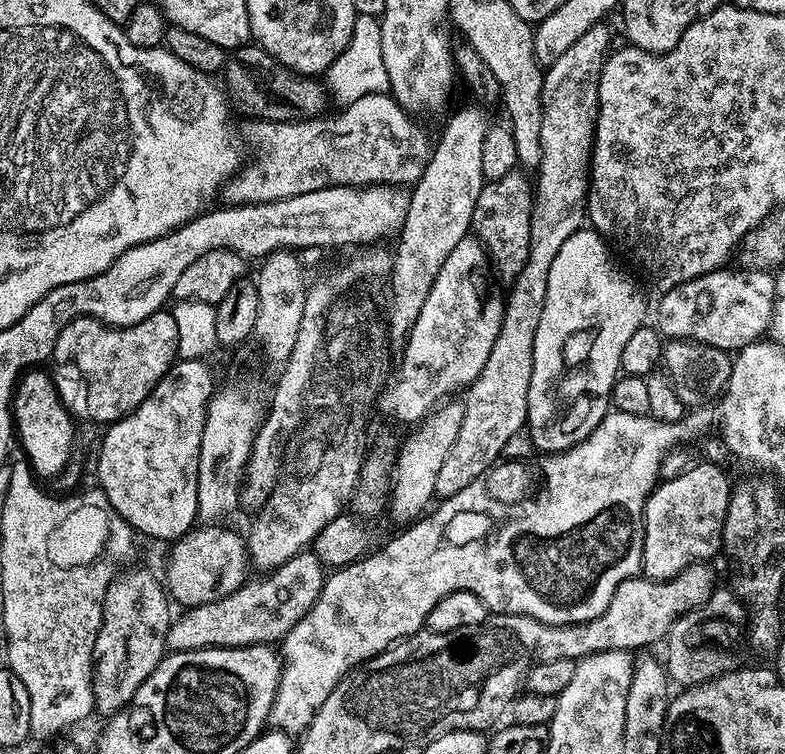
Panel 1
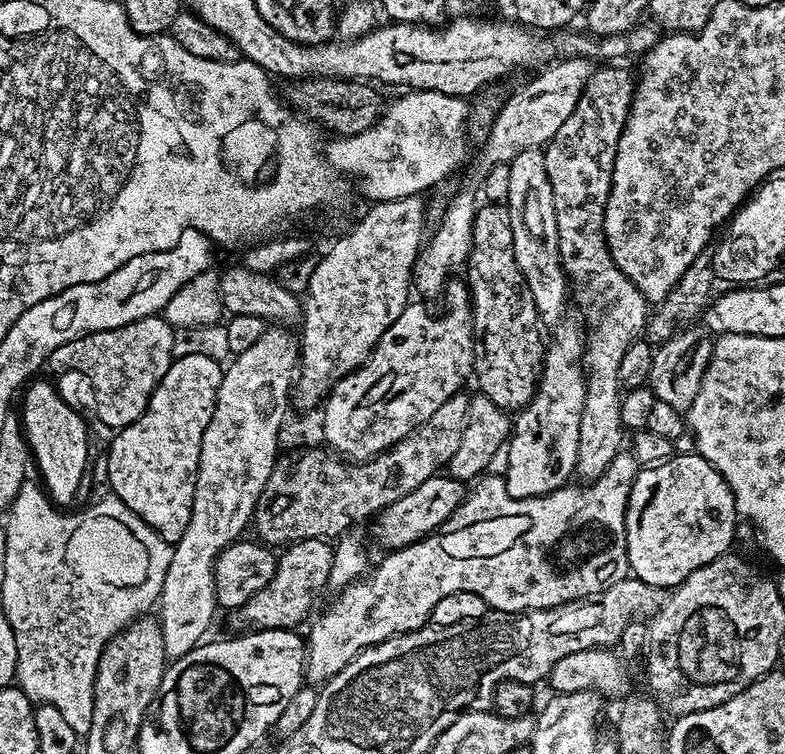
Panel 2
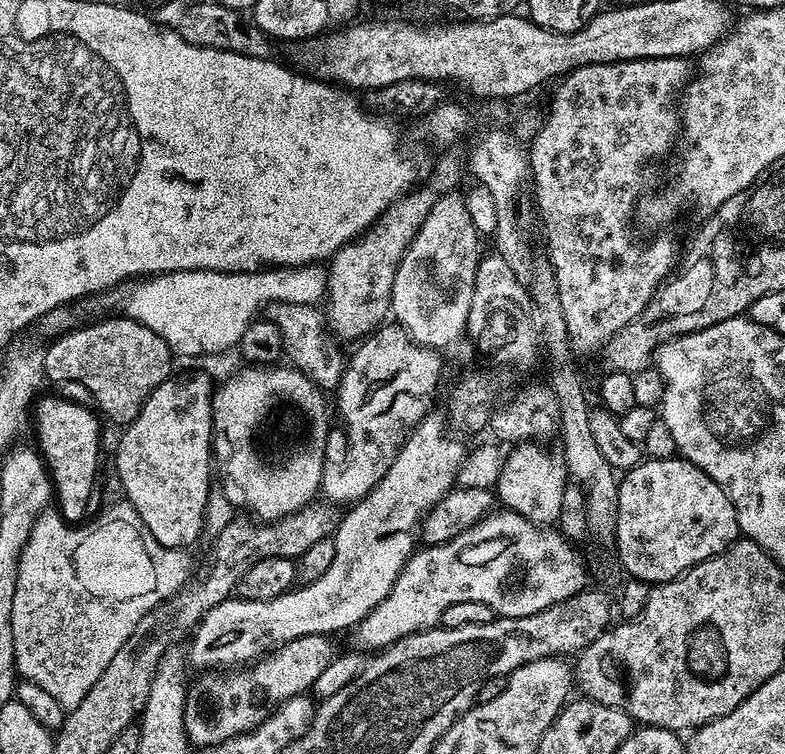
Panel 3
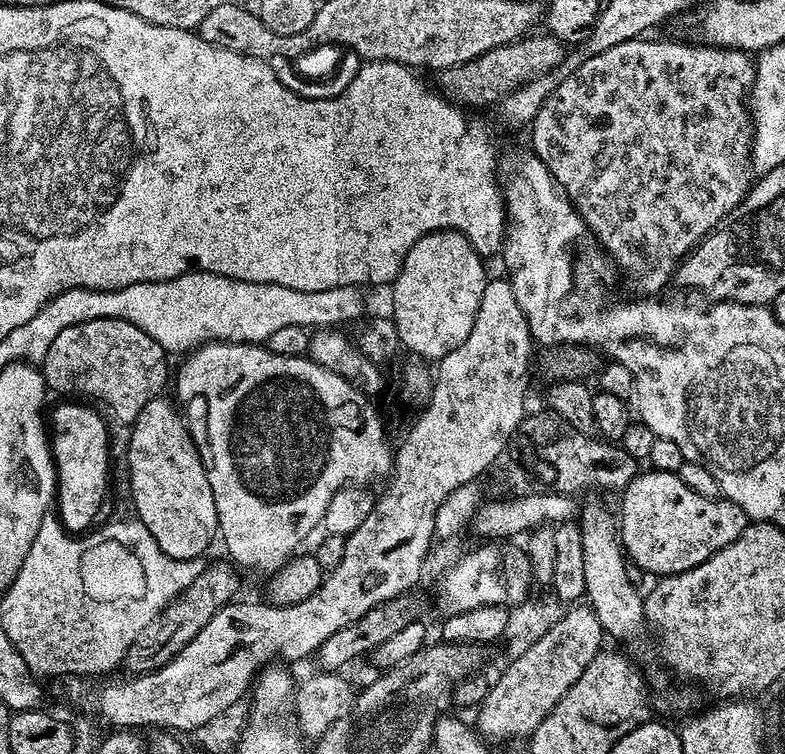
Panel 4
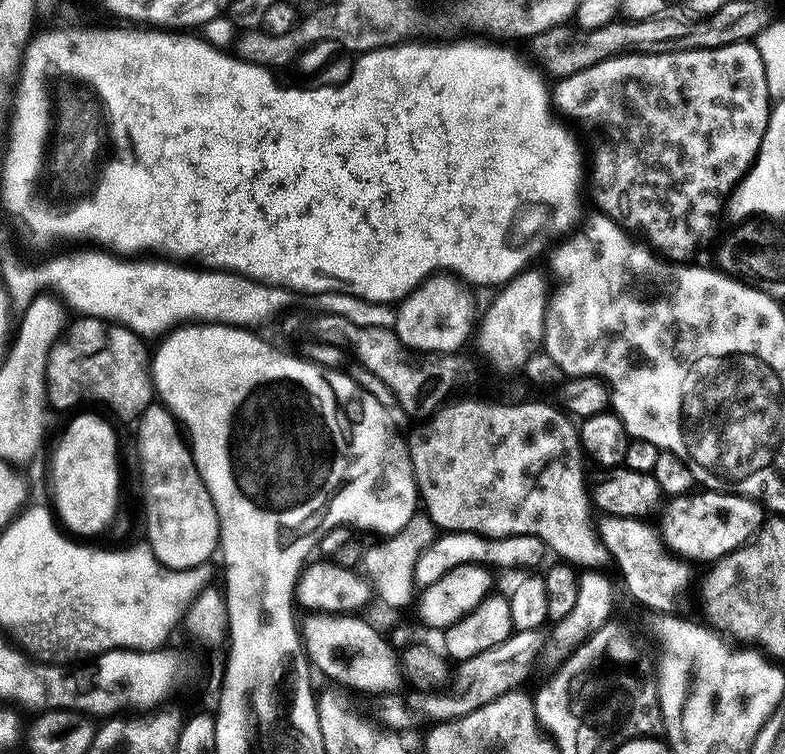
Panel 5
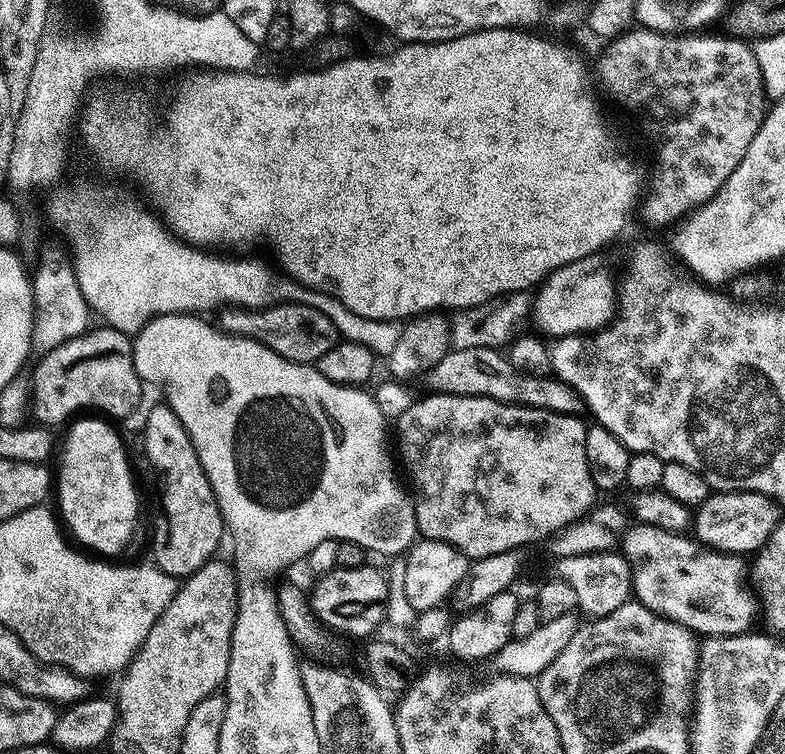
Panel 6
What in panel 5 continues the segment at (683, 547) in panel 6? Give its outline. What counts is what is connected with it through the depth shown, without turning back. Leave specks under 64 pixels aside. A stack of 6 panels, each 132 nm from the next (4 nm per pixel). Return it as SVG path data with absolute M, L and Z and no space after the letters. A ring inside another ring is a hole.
M601 515L595 521L596 535L612 555L614 568L624 575L628 592L644 608L653 613L671 613L672 603L681 594L682 588L691 582L689 561L669 552L655 527L634 516Z

